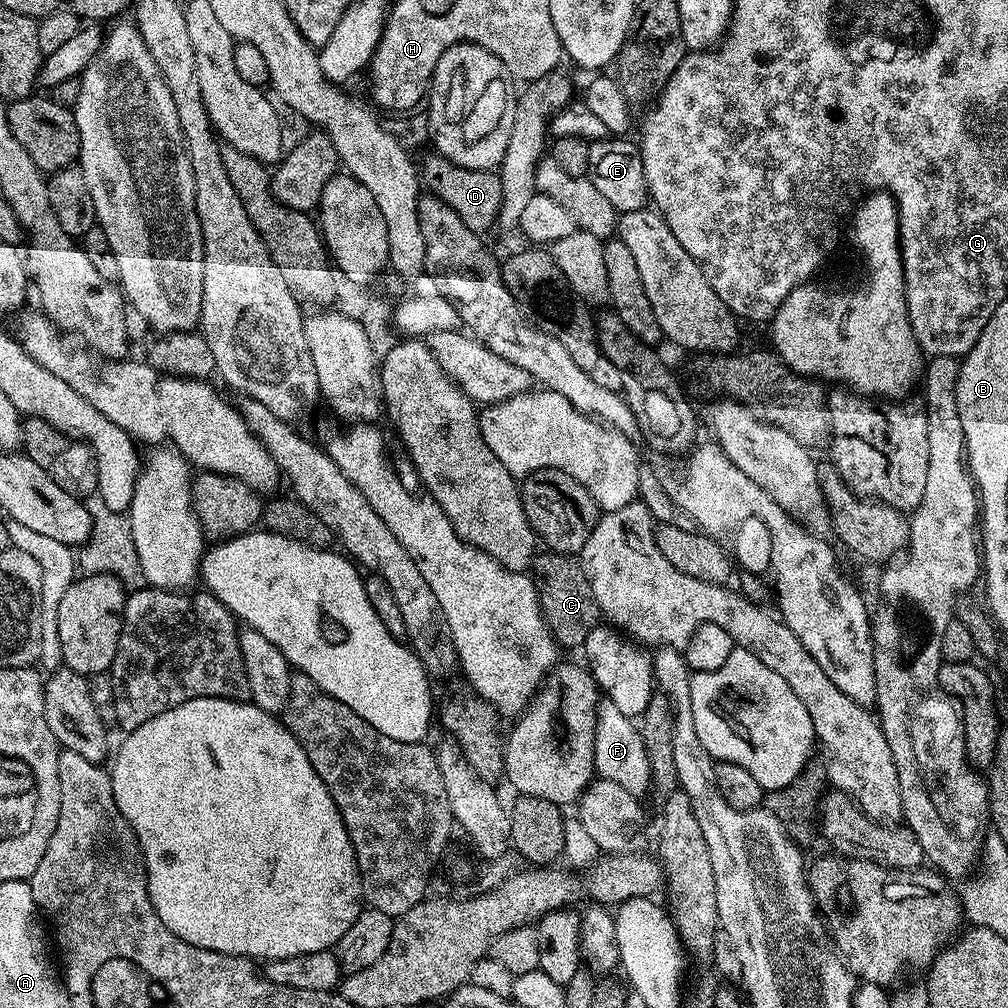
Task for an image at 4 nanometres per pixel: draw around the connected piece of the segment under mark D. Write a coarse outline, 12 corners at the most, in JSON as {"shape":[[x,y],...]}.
{"shape":[[439,154],[422,184],[462,222],[484,234],[500,218],[502,182]]}

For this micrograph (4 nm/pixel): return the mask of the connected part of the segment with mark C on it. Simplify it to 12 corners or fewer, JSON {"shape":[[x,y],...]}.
{"shape":[[545,551],[530,572],[561,649],[602,624],[584,565]]}

